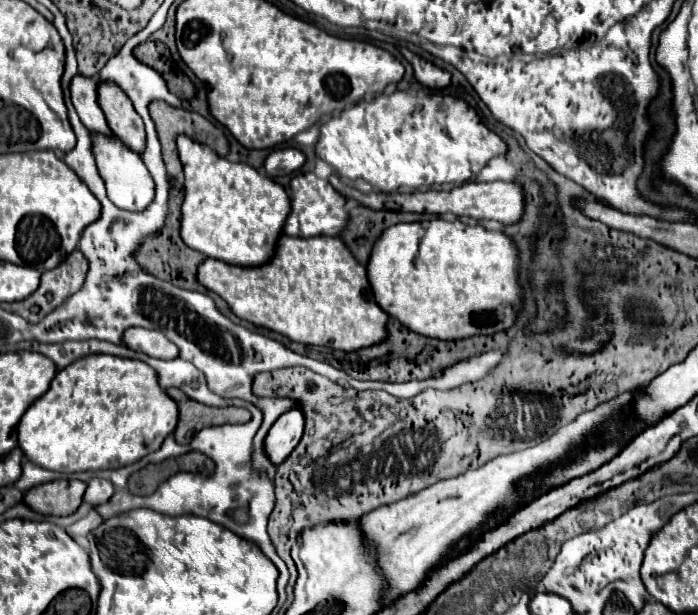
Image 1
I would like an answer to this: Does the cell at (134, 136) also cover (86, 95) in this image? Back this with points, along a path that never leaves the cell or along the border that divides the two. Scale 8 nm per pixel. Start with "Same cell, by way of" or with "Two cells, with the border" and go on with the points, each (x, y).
Two cells, with the border (98, 80), (97, 101), (100, 105), (100, 108), (104, 111), (104, 116), (106, 117), (108, 126), (110, 127), (110, 130), (113, 133)

